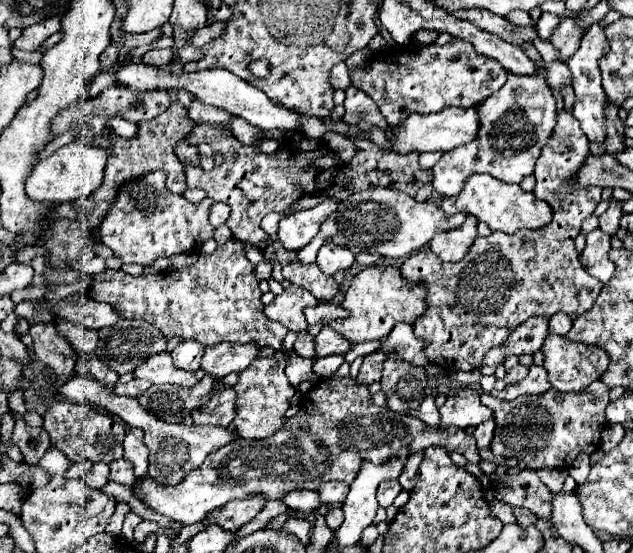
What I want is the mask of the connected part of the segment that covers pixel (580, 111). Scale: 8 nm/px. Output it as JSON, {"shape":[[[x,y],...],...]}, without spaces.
{"shape":[[[594,23],[588,27],[588,31],[582,37],[582,43],[568,59],[568,69],[574,75],[574,93],[576,93],[576,103],[574,103],[574,115],[580,121],[582,131],[588,135],[592,143],[604,143],[606,141],[606,95],[602,89],[602,73],[598,67],[598,61],[602,55],[608,53],[608,39],[606,39],[606,27],[600,23]]]}

